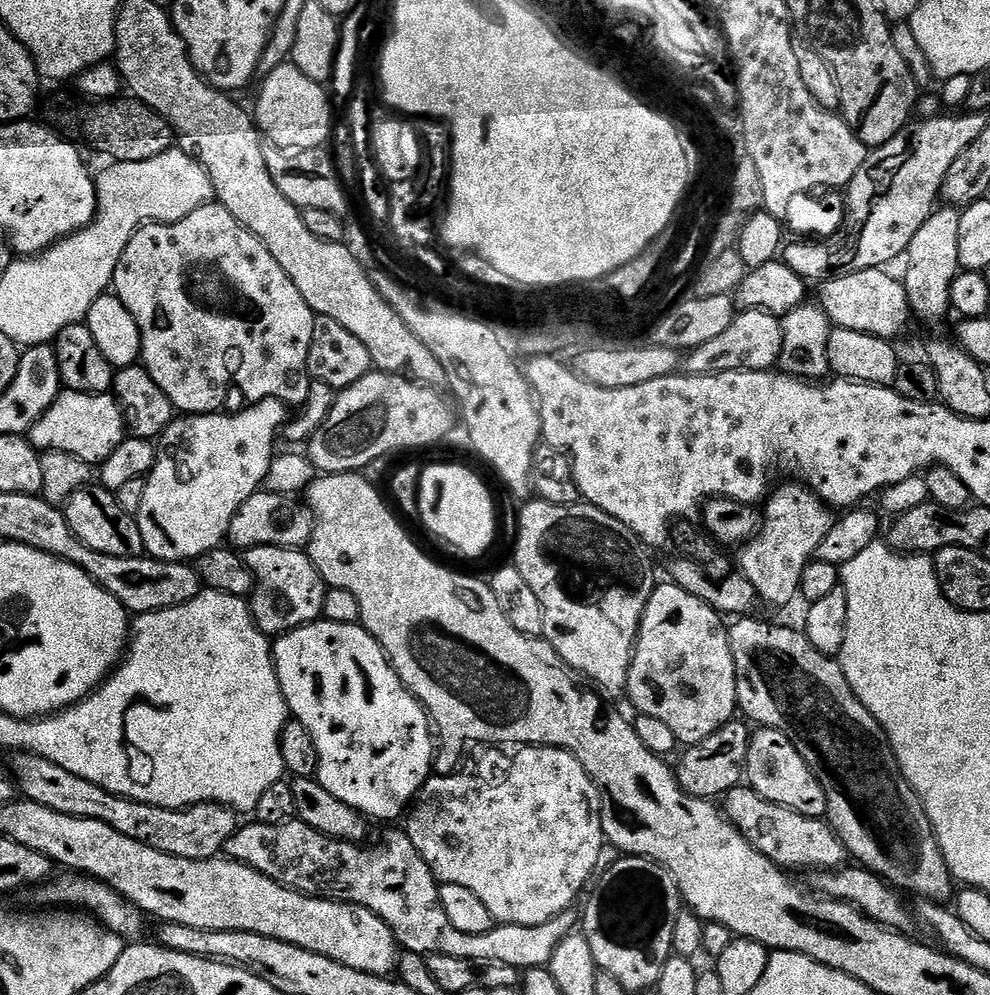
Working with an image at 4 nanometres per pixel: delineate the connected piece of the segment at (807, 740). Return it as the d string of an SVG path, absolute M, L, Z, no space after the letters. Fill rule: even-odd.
M737 619L736 625L728 628L730 650L734 654L739 711L745 712L743 715L753 725L773 728L790 738L798 754L802 754L818 778L822 790L826 790L826 819L857 865L876 873L901 893L909 892L920 900L951 901L954 896L952 871L946 866L946 858L930 826L930 818L926 818L926 810L918 794L910 782L906 782L896 755L892 753L892 747L874 714L870 714L870 710L866 710L854 694L839 659L819 652L803 631L796 629L795 632L792 628L779 628L776 624L763 624L752 619Z

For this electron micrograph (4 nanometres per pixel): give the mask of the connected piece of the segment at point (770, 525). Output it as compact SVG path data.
M800 482L795 483L782 485L777 492L775 489L767 497L766 503L762 508L762 523L759 532L739 549L739 571L748 579L750 586L754 586L757 597L763 603L765 600L768 604L788 604L792 599L794 601L797 599L802 570L806 567L809 560L815 557L822 538L826 538L826 534L830 534L830 526L834 523L833 509L825 504L812 491L811 487L805 486Z

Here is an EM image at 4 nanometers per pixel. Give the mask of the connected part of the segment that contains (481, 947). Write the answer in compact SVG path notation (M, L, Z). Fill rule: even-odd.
M298 818L291 820L290 822L286 822L285 824L279 824L278 826L270 826L269 824L261 824L259 822L251 822L251 823L252 824L246 825L245 828L244 825L237 827L237 830L234 833L234 835L232 835L229 838L229 840L226 842L226 846L224 847L223 850L223 855L227 857L227 859L237 860L237 862L239 862L240 864L245 864L246 866L250 866L254 870L258 870L262 874L266 874L266 878L270 878L274 882L278 882L279 884L284 885L284 887L286 888L293 888L293 890L295 890L296 892L302 892L306 896L318 896L322 900L341 900L343 904L357 904L358 906L362 906L366 910L370 910L374 914L378 914L378 918L382 918L382 922L386 922L386 926L390 926L390 930L394 934L394 938L396 939L397 945L399 945L401 949L407 950L409 952L423 952L425 954L446 954L450 958L462 958L463 960L474 960L477 962L491 962L493 964L505 964L506 966L510 966L511 968L518 968L521 970L526 968L547 968L548 963L550 962L550 958L554 958L554 950L558 950L558 942L562 942L562 938L566 938L567 936L573 935L575 928L572 927L574 927L575 924L577 927L578 924L577 913L575 916L574 914L575 911L569 910L567 912L563 912L562 914L558 914L554 918L550 918L550 922L542 922L538 926L518 926L517 924L500 924L499 926L493 927L492 931L487 932L486 934L462 934L458 930L454 930L454 926L450 926L450 922L446 918L446 910L442 910L442 902L440 901L440 884L438 883L434 873L432 873L432 871L430 870L430 866L426 866L426 862L422 858L422 854L418 854L418 850L414 850L414 842L410 842L410 838L408 837L407 831L400 830L400 832L388 832L385 834L384 841L382 841L381 844L376 844L373 846L373 848L364 848L368 846L361 846L360 844L349 844L347 840L336 840L332 836L327 836L326 834L322 834L318 830L314 830L314 826L310 826L309 824L307 824L306 822L302 822Z

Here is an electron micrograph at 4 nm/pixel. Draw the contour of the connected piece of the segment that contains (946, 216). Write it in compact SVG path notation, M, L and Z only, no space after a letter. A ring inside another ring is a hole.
M940 206L932 211L930 218L922 222L918 234L910 238L910 246L902 257L905 264L902 283L906 290L909 309L920 320L928 324L936 324L944 315L949 315L950 286L962 269L958 262L958 222L961 209L951 206Z

